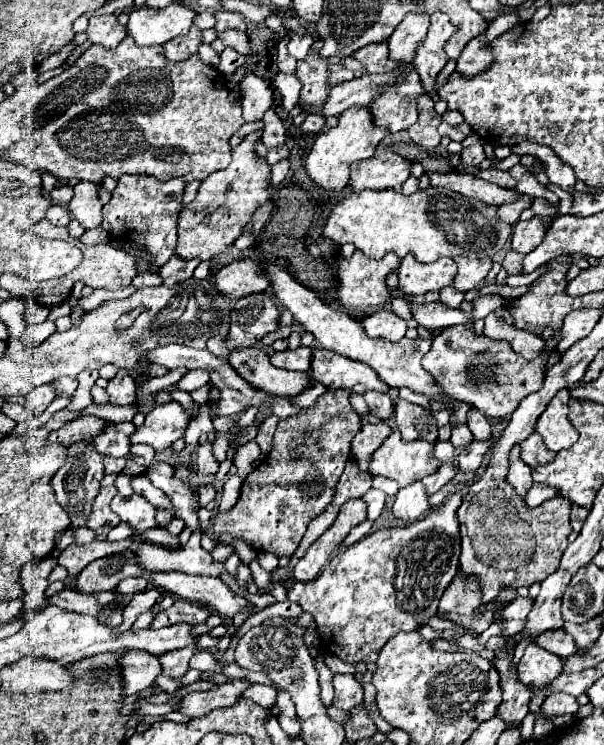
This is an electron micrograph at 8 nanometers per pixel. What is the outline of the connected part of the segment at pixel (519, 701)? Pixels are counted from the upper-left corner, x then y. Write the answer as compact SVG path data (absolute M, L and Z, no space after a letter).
M496 652L496 668L498 674L502 676L500 684L504 692L504 700L496 716L502 718L508 728L512 728L518 726L528 714L530 692L524 684L518 684L516 680L516 668L512 666L512 652Z

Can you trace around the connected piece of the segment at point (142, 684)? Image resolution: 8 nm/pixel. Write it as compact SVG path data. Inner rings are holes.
M130 650L124 656L124 694L132 696L154 684L162 674L158 658L146 650Z

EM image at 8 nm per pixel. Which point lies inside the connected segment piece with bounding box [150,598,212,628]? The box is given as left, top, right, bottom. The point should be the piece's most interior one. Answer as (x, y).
(182, 610)

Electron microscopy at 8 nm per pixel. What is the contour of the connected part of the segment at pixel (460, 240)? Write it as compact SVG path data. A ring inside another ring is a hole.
M446 188L418 190L410 196L402 196L394 190L364 190L360 196L350 194L342 198L332 208L324 236L336 244L352 242L358 250L372 258L380 258L388 252L396 252L400 258L414 254L426 264L438 260L440 256L492 258L502 250L514 228L498 220L496 210L498 206L488 206Z

